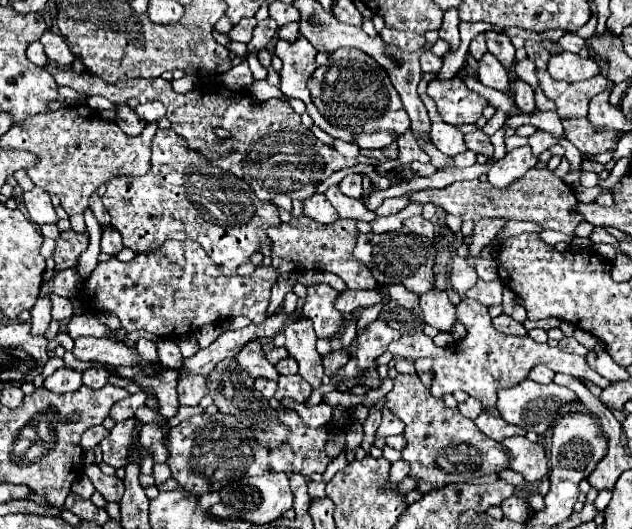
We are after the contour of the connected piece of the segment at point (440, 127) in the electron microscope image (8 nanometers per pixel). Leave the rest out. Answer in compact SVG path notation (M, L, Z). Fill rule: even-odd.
M425 98L425 106L427 106L429 118L431 118L431 142L447 156L455 156L455 154L465 152L467 146L465 146L465 140L463 140L463 132L457 126L443 122L433 100Z

